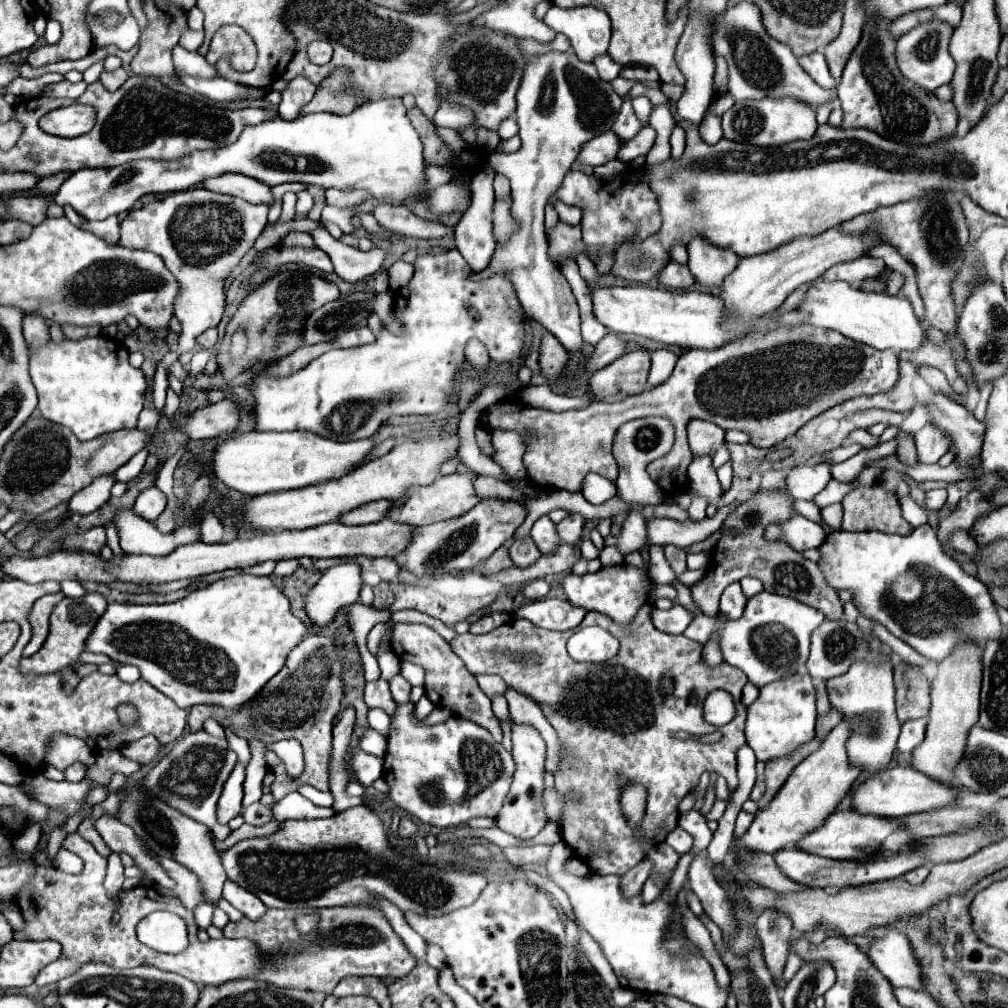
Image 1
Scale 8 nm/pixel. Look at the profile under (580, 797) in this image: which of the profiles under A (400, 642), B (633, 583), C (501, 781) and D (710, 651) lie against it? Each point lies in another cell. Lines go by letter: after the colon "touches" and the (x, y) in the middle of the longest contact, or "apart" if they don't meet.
A: touches (461, 660)
B: touches (614, 620)
C: apart
D: touches (705, 663)

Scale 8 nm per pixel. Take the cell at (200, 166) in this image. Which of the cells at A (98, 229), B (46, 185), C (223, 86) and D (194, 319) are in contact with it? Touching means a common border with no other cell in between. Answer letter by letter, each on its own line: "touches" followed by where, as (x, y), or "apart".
A: touches (84, 216)
B: touches (56, 192)
C: apart
D: touches (183, 189)

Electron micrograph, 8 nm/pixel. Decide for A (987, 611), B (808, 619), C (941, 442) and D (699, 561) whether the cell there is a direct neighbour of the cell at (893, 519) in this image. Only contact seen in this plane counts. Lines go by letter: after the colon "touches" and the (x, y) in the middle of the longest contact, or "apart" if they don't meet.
A: touches (878, 531)
B: apart
C: apart
D: apart

